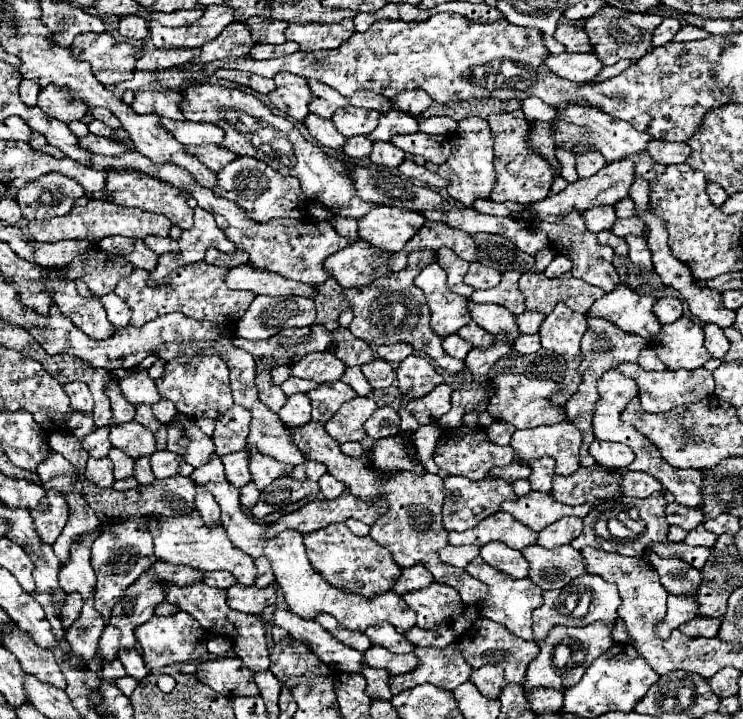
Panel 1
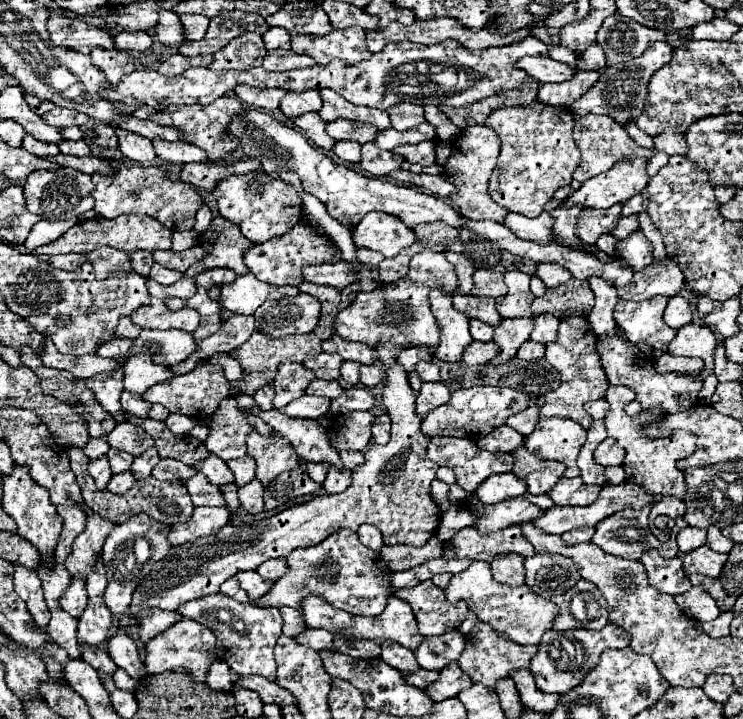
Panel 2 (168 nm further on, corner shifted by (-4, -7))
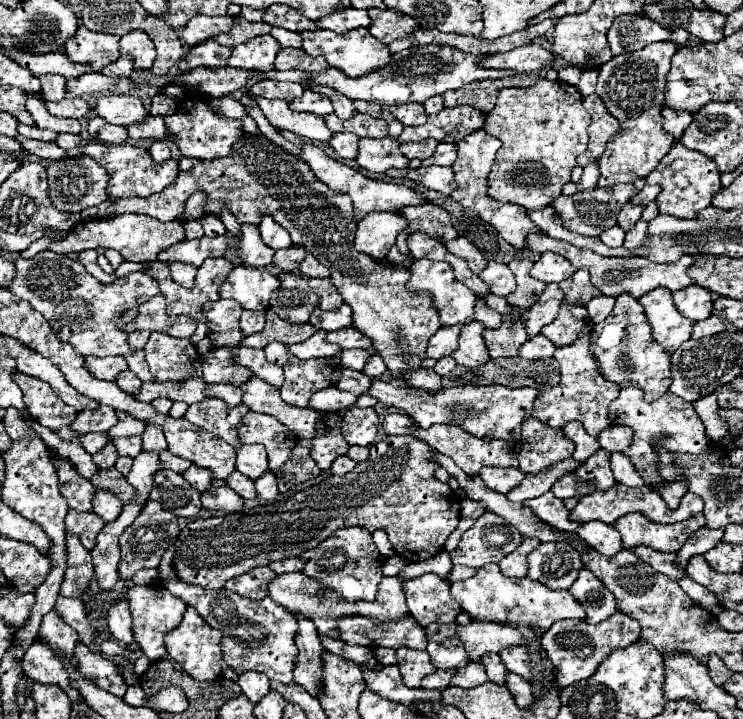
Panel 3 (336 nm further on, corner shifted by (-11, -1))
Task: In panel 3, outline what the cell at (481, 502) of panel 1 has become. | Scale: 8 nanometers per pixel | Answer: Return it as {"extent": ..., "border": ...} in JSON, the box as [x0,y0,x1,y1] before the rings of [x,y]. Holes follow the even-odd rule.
{"extent":[526,492,580,532],"border":[[[546,492],[544,496],[526,500],[526,506],[528,506],[540,520],[548,522],[550,526],[554,526],[554,528],[558,528],[558,530],[574,532],[574,530],[580,526],[580,524],[568,520],[568,508],[566,508],[564,502],[562,502],[560,498],[556,498],[552,492]]]}

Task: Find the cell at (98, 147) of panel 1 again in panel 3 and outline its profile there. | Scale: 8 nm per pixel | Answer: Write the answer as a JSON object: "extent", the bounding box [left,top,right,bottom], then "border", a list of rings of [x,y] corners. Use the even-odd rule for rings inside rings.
{"extent":[56,134,82,150],"border":[[[60,134],[56,142],[64,150],[74,150],[74,148],[80,148],[82,146],[82,136],[78,136],[78,134]]]}

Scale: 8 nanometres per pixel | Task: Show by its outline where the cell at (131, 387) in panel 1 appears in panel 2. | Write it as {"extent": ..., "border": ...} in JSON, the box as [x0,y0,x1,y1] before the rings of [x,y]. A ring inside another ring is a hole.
{"extent":[123,354,175,394],"border":[[[135,354],[123,366],[125,372],[125,390],[133,394],[145,394],[151,386],[159,382],[169,382],[175,376],[169,366],[157,366],[149,358],[149,354]]]}

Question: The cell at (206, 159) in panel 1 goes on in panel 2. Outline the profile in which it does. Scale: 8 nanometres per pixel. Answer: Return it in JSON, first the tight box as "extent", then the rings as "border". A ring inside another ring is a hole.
{"extent":[153,140,207,164],"border":[[[153,140],[155,152],[161,160],[165,162],[177,162],[177,164],[187,164],[187,162],[207,162],[207,154],[189,144],[189,142],[161,142]]]}

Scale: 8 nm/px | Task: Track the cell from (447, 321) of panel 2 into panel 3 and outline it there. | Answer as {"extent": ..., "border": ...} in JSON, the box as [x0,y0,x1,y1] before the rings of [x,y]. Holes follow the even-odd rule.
{"extent":[452,320,488,368],"border":[[[476,320],[462,326],[460,340],[458,340],[460,346],[452,354],[460,366],[472,368],[472,366],[480,366],[480,364],[488,362],[488,350],[482,340],[482,330],[484,330],[484,326],[478,324]]]}

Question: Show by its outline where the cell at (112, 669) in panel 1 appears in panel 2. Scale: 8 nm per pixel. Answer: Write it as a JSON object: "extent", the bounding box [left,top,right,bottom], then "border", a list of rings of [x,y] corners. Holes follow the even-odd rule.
{"extent":[81,646,117,674],"border":[[[81,646],[81,658],[85,658],[85,662],[89,662],[95,670],[99,670],[103,674],[113,674],[117,670],[117,666],[109,658],[109,654],[101,648],[89,650],[89,646]]]}

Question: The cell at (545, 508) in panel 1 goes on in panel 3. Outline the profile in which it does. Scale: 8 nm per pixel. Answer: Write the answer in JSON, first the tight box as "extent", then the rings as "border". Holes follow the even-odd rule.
{"extent":[570,484,704,524],"border":[[[614,484],[612,488],[608,490],[596,490],[588,496],[582,496],[576,504],[574,510],[570,510],[570,520],[572,522],[588,522],[588,520],[600,520],[600,522],[608,522],[612,524],[614,520],[618,520],[620,516],[628,514],[628,512],[642,512],[644,516],[648,516],[650,520],[654,522],[660,522],[660,524],[675,523],[682,520],[686,520],[697,513],[703,511],[704,502],[703,500],[692,492],[687,492],[683,496],[679,508],[675,511],[668,510],[668,506],[664,504],[664,500],[660,498],[658,492],[646,488],[646,486],[638,486],[638,488],[628,488],[624,484]],[[689,504],[689,505],[688,505]]]}

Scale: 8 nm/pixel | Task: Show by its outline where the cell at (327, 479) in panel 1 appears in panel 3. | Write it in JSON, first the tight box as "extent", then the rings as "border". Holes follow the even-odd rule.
{"extent":[330,456,356,476],"border":[[[338,456],[338,458],[332,462],[330,472],[332,472],[334,476],[346,476],[348,472],[352,472],[354,466],[356,466],[356,462],[352,462],[348,456]]]}

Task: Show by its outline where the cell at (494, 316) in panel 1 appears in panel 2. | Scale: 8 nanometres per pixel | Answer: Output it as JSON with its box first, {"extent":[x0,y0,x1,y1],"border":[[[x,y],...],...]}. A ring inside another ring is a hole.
{"extent":[453,290,501,324],"border":[[[459,290],[453,294],[453,306],[455,310],[461,310],[469,318],[477,318],[485,324],[499,324],[501,316],[495,310],[495,300],[493,298],[477,298],[471,294],[461,294]]]}

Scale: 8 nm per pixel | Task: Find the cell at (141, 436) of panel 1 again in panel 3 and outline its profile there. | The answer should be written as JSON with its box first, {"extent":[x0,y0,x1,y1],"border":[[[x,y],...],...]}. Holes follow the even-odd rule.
{"extent":[108,412,146,438],"border":[[[118,412],[118,424],[108,430],[108,436],[122,438],[122,436],[140,436],[146,430],[146,424],[142,420],[136,420],[132,416],[124,416],[124,412]]]}

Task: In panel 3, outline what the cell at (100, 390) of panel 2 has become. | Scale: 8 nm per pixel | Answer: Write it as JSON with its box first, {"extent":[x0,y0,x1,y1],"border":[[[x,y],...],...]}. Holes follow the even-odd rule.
{"extent":[84,356,128,380],"border":[[[112,356],[112,358],[86,358],[84,364],[88,364],[88,370],[94,376],[100,376],[102,380],[116,380],[120,372],[128,370],[128,364],[122,356]]]}

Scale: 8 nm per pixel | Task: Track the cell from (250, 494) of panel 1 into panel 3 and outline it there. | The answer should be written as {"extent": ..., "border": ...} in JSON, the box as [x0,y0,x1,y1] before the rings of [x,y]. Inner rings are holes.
{"extent":[254,472,278,500],"border":[[[264,472],[260,478],[254,480],[254,486],[256,486],[256,496],[260,500],[272,500],[276,498],[278,494],[278,488],[276,488],[276,476],[272,472]]]}

